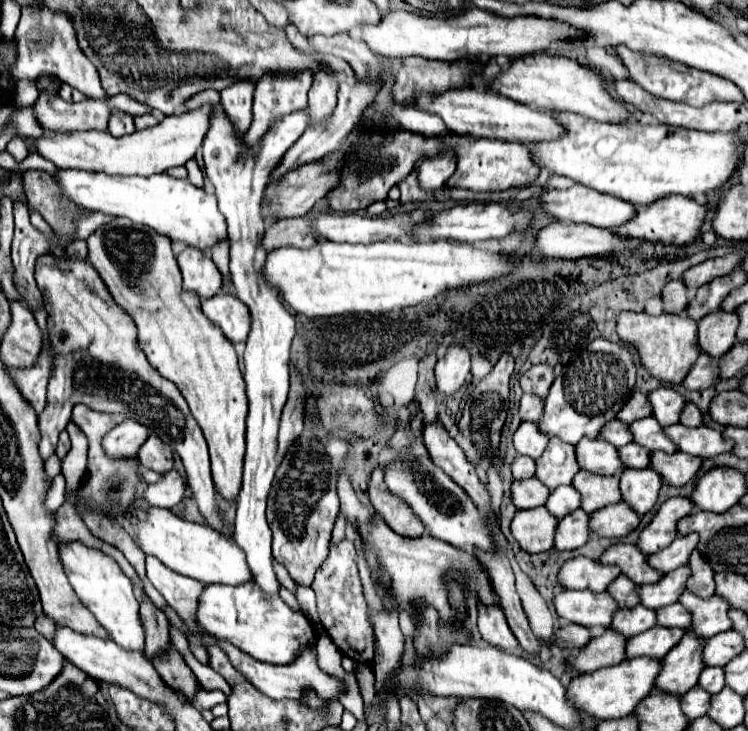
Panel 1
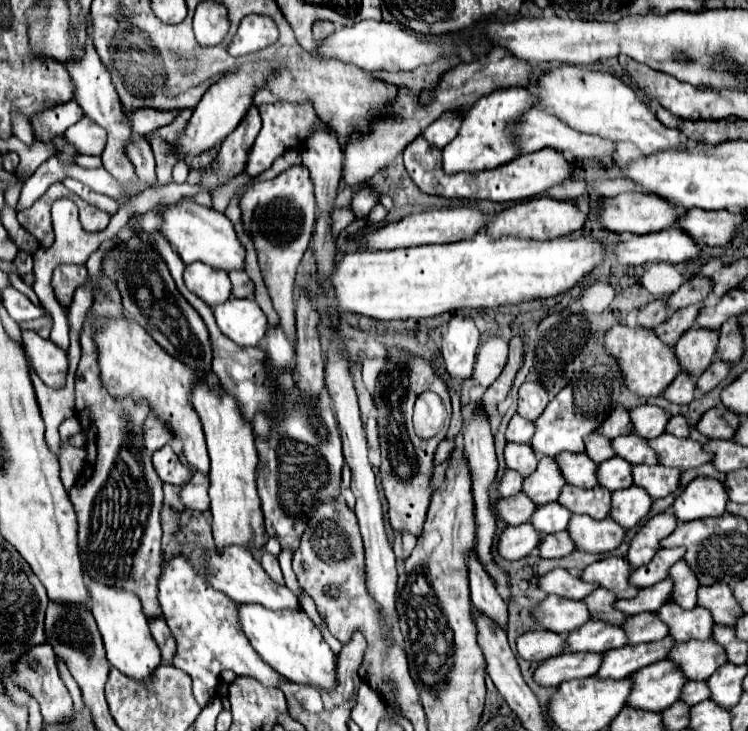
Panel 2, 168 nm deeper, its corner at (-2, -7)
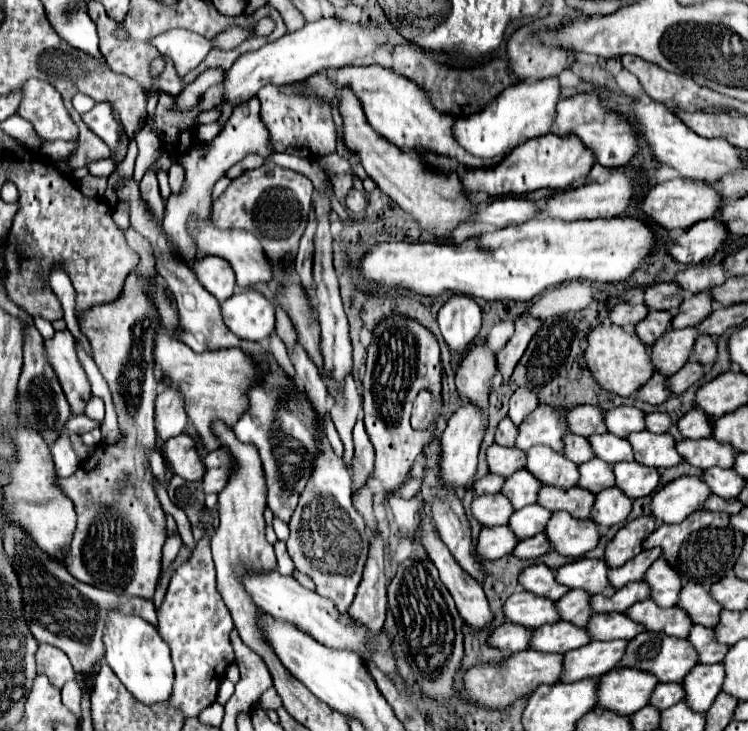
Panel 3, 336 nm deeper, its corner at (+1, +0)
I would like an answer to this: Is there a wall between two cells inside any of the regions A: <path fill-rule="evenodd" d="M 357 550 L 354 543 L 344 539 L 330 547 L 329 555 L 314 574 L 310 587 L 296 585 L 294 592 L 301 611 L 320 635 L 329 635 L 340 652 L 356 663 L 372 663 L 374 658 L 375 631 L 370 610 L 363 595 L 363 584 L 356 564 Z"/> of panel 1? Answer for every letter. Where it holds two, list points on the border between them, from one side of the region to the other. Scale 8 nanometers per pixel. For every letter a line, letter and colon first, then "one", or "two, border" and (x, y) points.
A: two, border (311, 587), (315, 597), (318, 618), (326, 634)

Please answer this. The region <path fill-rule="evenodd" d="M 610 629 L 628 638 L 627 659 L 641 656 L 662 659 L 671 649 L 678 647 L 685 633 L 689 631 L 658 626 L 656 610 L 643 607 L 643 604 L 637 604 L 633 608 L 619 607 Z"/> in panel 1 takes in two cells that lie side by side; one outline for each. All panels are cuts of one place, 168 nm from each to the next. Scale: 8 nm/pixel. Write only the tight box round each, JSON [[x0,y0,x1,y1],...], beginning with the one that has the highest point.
[[610,604,657,638],[626,625,689,659]]

